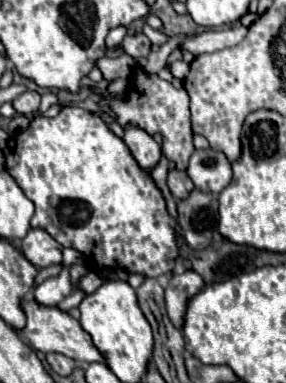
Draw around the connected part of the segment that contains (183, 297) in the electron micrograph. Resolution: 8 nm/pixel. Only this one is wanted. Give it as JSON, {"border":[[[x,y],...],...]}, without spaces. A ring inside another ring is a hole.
{"border":[[[184,270],[170,278],[170,284],[166,288],[166,310],[176,328],[182,326],[186,300],[190,300],[190,296],[194,296],[194,292],[202,288],[202,284],[204,284],[202,276],[196,274],[194,270]]]}

